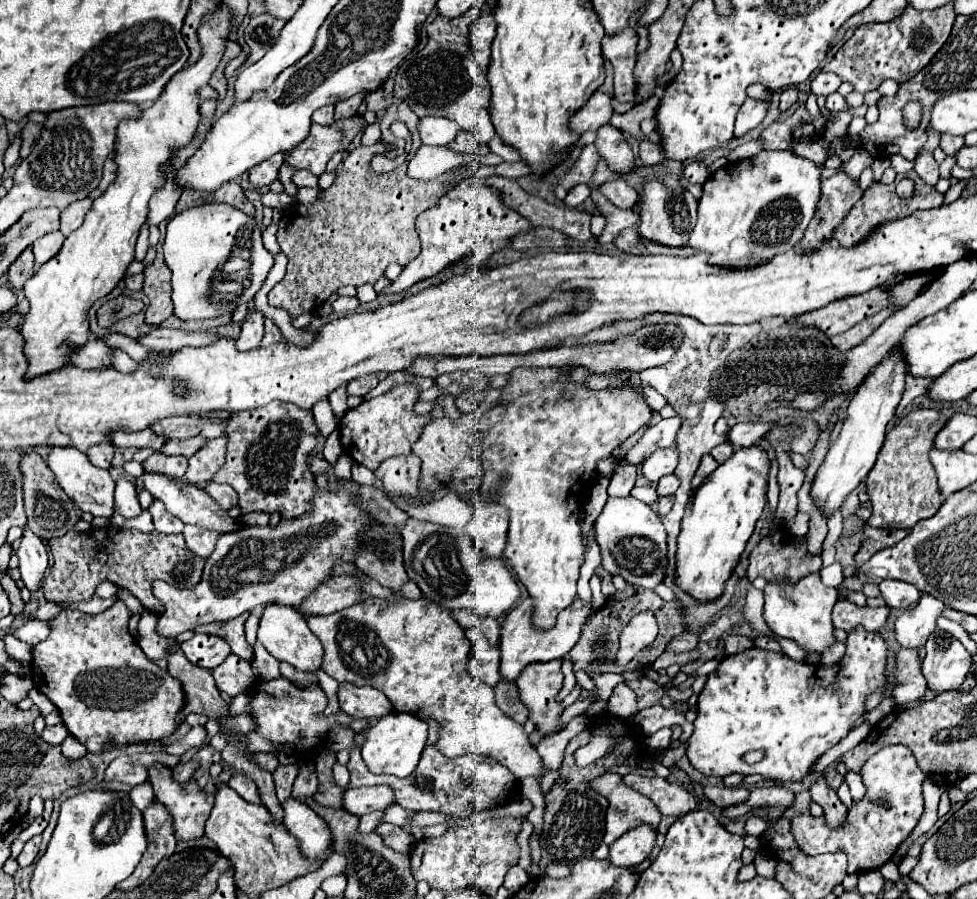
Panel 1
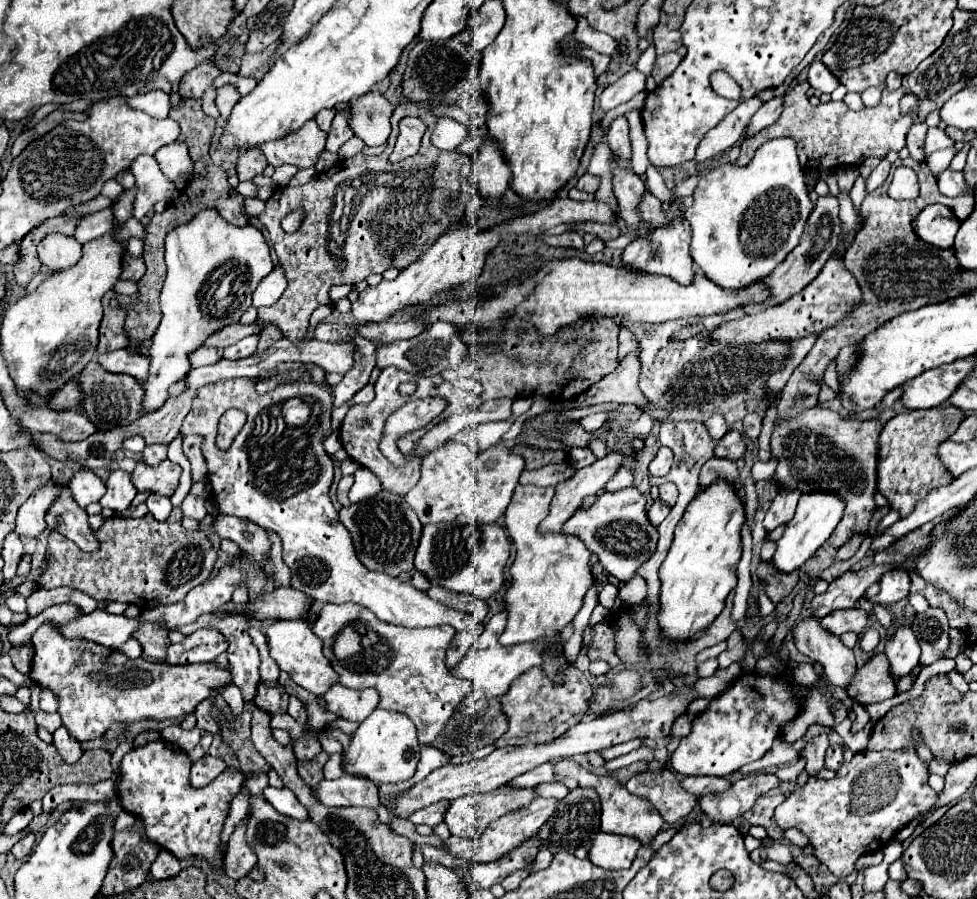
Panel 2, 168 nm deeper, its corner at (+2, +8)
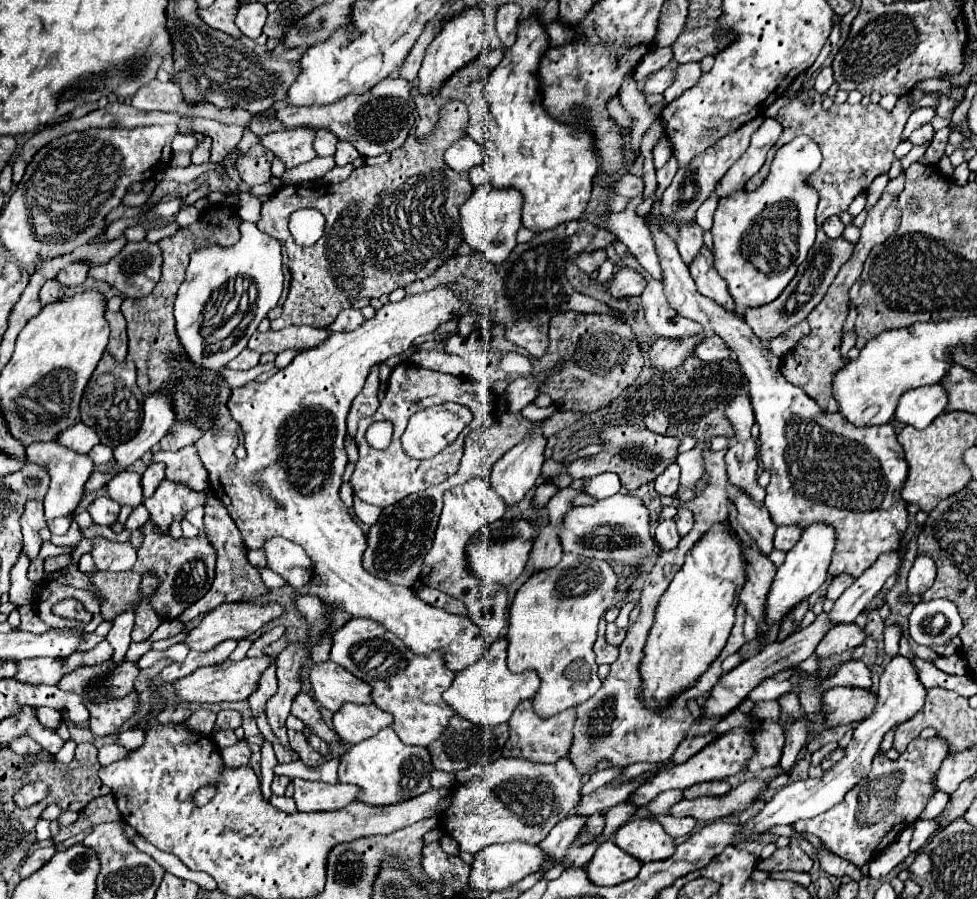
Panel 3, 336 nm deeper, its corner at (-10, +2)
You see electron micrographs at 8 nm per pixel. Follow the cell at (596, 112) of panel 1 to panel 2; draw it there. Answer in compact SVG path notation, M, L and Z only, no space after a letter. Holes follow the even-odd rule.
M632 68L628 74L624 74L618 82L610 84L600 94L600 108L606 112L606 110L616 108L618 104L628 102L632 96L636 96L638 92L644 90L644 84L646 84L646 74Z

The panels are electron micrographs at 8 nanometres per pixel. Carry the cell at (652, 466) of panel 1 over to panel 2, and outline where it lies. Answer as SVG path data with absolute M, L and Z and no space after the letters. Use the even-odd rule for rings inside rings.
M662 446L658 450L658 454L654 456L654 460L650 462L648 470L650 470L650 476L666 476L668 470L670 470L670 466L672 466L672 450L666 448L666 446Z

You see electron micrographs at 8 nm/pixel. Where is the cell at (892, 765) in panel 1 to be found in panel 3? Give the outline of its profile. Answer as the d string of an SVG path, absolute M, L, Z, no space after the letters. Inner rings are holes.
M916 738L908 744L908 750L900 754L898 760L888 760L886 756L876 756L872 770L862 778L842 802L826 810L816 818L799 820L792 826L798 833L818 836L834 854L862 868L876 854L894 844L900 832L916 822L934 796L932 778L940 768L942 760L948 756L948 744L942 738L922 740Z

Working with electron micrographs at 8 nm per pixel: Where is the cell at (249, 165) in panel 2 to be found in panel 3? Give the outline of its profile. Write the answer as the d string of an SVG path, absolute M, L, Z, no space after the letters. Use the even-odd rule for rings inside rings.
M244 128L244 136L238 144L238 148L242 148L246 152L244 158L238 160L238 174L240 178L248 184L248 186L258 186L258 184L266 184L270 180L270 166L274 160L274 154L258 142L258 137L250 132L250 128Z

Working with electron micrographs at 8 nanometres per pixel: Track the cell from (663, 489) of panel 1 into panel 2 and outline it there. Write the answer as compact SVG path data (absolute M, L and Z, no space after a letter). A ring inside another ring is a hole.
M662 484L660 486L660 500L668 506L674 506L676 504L676 498L678 498L678 492L676 492L676 486L674 484Z

